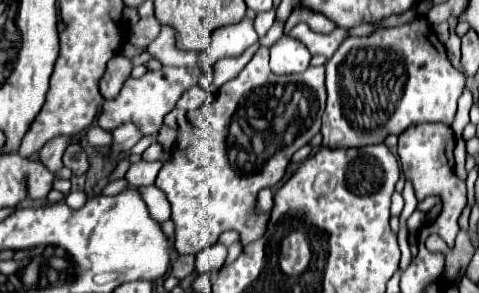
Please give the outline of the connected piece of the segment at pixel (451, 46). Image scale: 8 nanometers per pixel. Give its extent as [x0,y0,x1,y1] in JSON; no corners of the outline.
[446,18,463,74]

